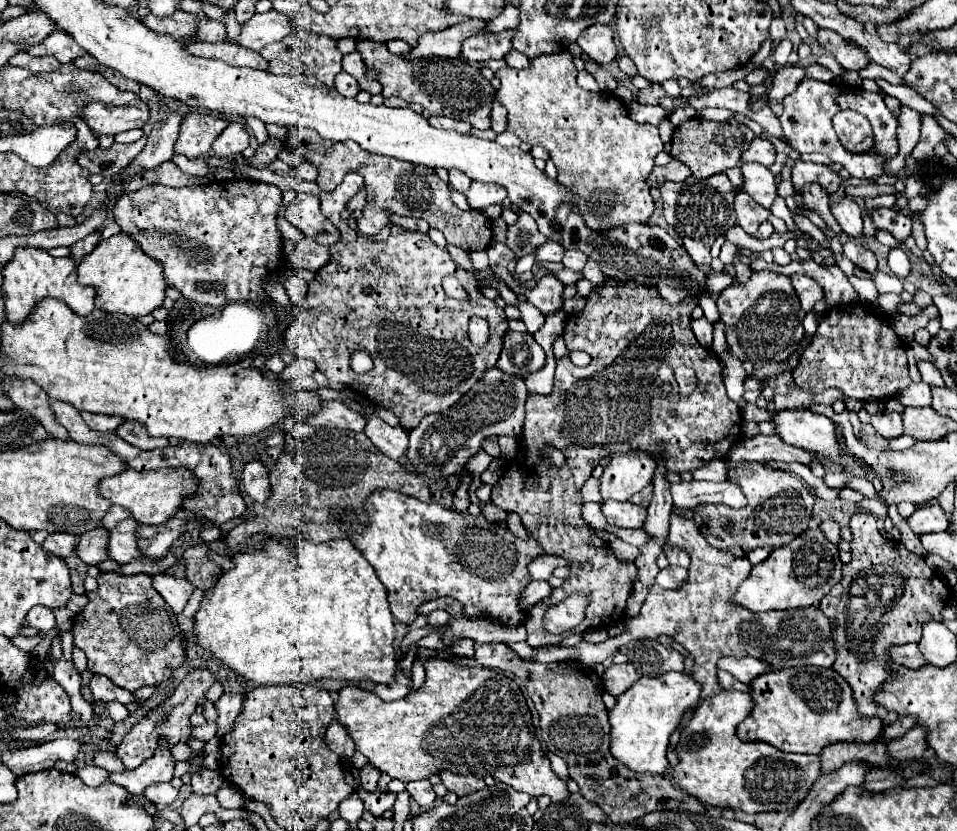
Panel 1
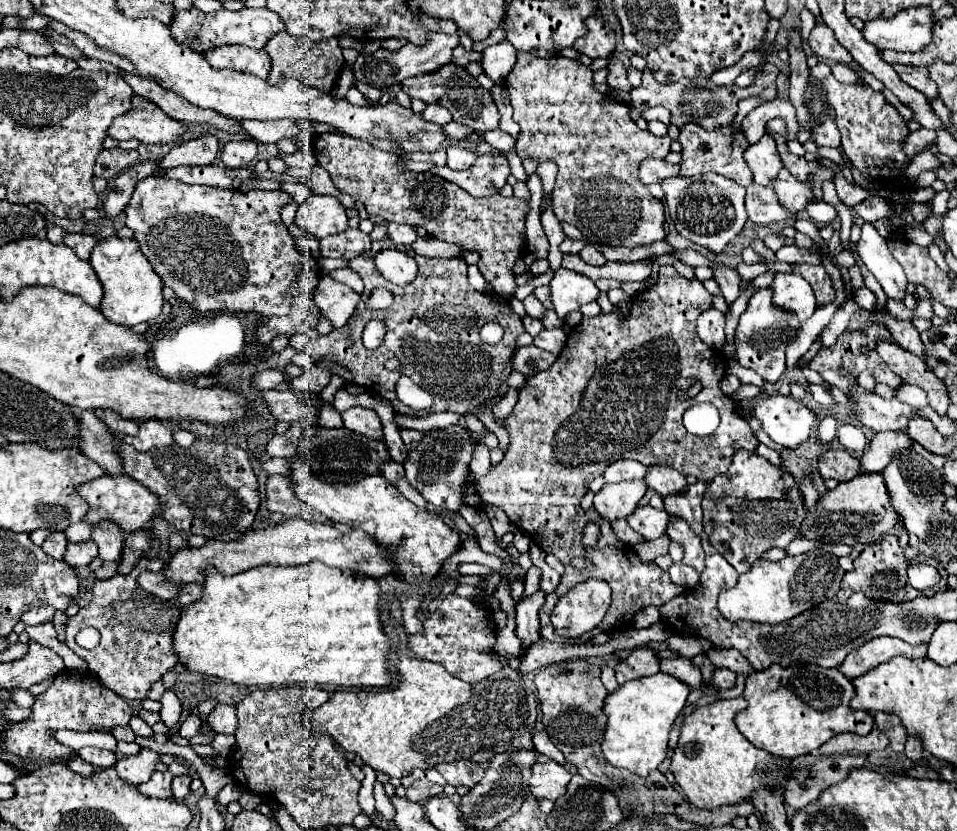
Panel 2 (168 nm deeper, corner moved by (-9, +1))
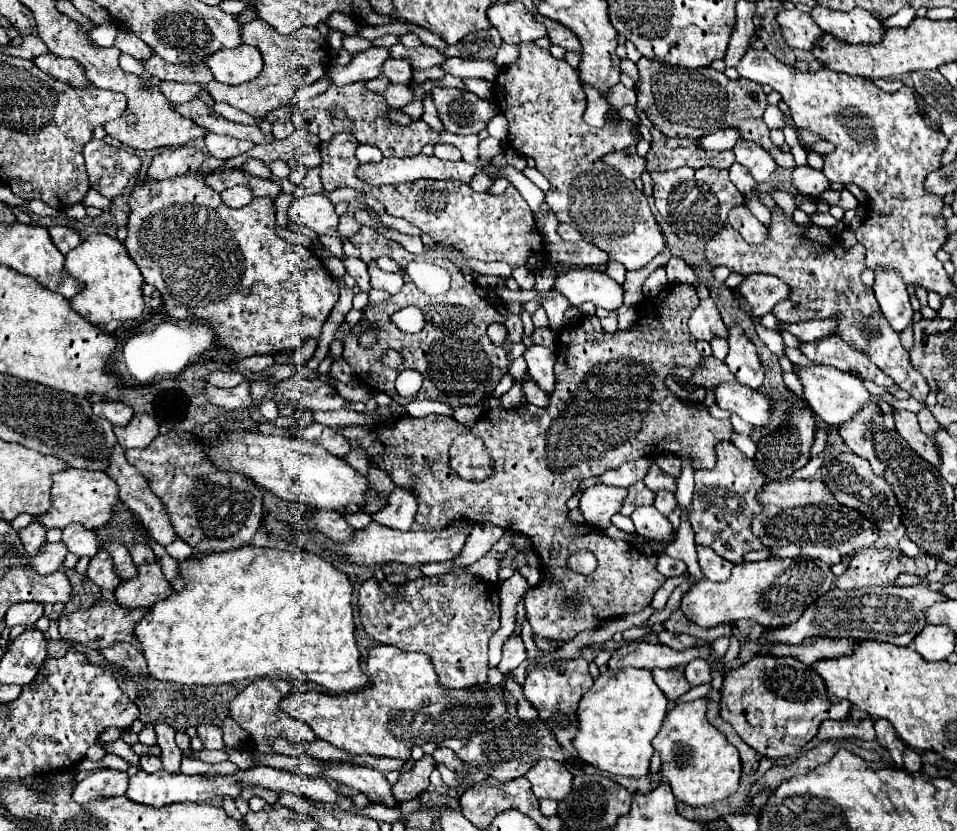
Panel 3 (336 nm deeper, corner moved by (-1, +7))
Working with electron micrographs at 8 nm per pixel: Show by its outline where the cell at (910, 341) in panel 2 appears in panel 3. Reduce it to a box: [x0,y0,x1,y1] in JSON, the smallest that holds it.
[779,317,837,341]

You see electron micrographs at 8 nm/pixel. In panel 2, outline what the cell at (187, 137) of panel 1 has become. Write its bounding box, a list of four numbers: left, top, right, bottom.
[161,135,219,169]

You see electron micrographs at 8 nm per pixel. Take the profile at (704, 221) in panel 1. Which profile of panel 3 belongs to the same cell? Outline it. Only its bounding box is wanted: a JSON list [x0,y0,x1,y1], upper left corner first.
[653,167,743,243]

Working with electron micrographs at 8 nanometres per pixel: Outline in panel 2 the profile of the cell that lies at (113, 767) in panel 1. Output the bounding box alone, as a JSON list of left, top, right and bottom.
[77,747,117,769]

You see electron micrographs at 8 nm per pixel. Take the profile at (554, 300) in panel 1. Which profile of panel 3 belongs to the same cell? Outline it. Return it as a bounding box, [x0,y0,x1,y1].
[555,271,623,311]

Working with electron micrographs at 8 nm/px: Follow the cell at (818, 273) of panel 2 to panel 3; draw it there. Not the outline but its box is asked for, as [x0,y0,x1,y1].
[705,207,929,401]

